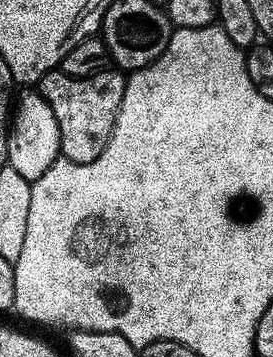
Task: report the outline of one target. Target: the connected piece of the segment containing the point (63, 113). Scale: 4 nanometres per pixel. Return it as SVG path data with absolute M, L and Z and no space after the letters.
M58 67L51 69L46 75L42 75L42 79L38 83L38 92L46 99L46 103L50 103L50 111L54 111L54 119L58 119L58 135L60 136L60 157L63 160L73 161L77 167L92 165L98 159L98 155L102 155L102 151L106 147L106 143L110 139L110 135L114 131L116 121L120 118L120 108L122 107L122 99L129 92L128 85L124 82L125 74L115 67L103 69L101 73L95 73L89 77L71 77L63 73Z

